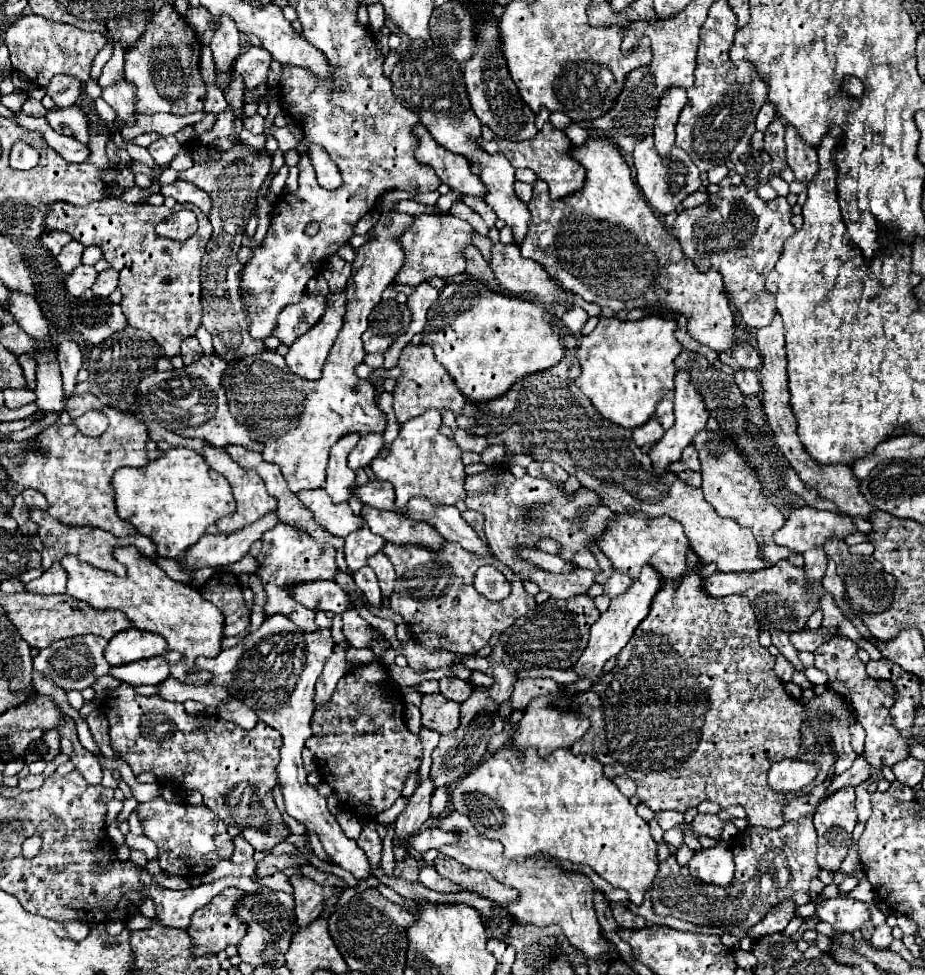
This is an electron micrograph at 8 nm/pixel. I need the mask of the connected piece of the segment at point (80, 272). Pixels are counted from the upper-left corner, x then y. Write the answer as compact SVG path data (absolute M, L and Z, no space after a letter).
M80 264L80 266L76 266L66 278L68 278L68 282L66 282L66 278L64 278L64 284L68 284L68 294L70 296L82 296L84 294L84 290L88 290L88 288L92 288L92 284L94 284L94 280L96 280L96 270L94 270L94 266L84 266L84 264Z

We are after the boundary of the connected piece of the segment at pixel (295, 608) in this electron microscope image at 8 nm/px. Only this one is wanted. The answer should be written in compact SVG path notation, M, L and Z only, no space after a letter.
M280 522L272 530L268 530L262 536L262 542L264 542L264 546L256 560L260 562L258 576L262 578L262 586L268 594L266 616L284 614L298 628L302 628L306 632L314 632L316 630L316 622L314 622L316 610L308 610L308 608L300 606L294 598L290 598L290 586L296 582L306 582L306 580L334 580L334 574L336 574L334 548L316 542L310 534L298 530L296 526L286 526L284 522Z

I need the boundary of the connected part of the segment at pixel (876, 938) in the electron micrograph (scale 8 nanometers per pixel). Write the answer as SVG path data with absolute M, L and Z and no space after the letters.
M880 924L880 926L876 926L876 930L874 930L874 934L872 934L870 940L872 940L874 948L878 948L878 950L886 948L886 946L892 942L892 928L890 928L888 924Z

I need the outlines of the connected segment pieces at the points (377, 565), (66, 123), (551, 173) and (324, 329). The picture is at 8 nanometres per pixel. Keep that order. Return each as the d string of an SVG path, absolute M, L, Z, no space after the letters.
M378 552L368 560L368 566L376 572L380 588L382 588L382 594L390 596L392 588L394 588L394 566L392 566L392 562L386 558L386 554Z
M70 106L70 108L58 108L58 110L48 110L46 114L48 124L64 136L72 136L80 140L82 144L88 144L88 120L80 106Z
M546 122L544 128L532 140L512 142L512 140L506 140L506 138L494 138L494 140L478 138L478 146L482 146L490 154L494 154L494 152L504 154L514 168L530 168L540 180L544 180L548 184L550 196L554 200L564 198L564 196L568 196L572 192L578 192L580 186L584 184L584 176L586 176L584 166L578 164L574 158L570 158L572 142L568 140L568 136L562 130L554 128L550 122Z
M328 294L328 308L322 320L300 336L286 354L288 368L304 378L304 380L318 380L322 376L322 366L326 356L336 340L336 334L342 328L342 316L346 312L346 294Z

